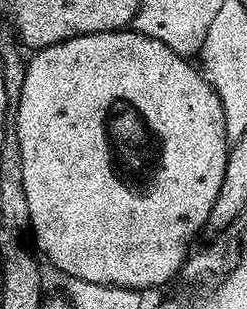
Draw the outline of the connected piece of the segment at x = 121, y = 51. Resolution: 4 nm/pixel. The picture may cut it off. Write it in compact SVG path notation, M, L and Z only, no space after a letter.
M118 31L116 33L92 33L82 37L72 37L63 43L55 43L46 49L38 49L30 56L27 61L26 78L23 82L22 98L19 99L18 107L18 135L19 145L22 148L23 155L23 188L27 193L27 207L30 208L31 237L37 240L37 245L41 248L41 253L58 269L65 273L66 278L75 280L86 280L89 283L118 285L121 288L137 289L148 291L156 285L165 285L172 279L176 273L182 272L183 266L187 260L187 254L190 252L189 244L193 241L193 236L200 229L204 230L209 223L211 207L215 207L215 199L219 199L219 187L223 187L223 171L227 171L227 159L231 148L231 139L225 134L225 124L223 123L223 103L219 103L219 95L213 89L213 86L207 83L204 73L196 64L190 63L186 58L180 57L167 43L159 39L151 39L147 35L136 31Z

